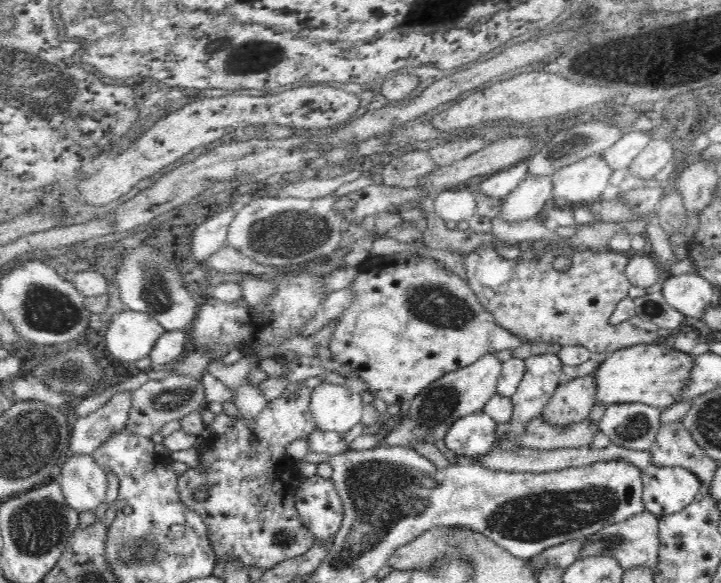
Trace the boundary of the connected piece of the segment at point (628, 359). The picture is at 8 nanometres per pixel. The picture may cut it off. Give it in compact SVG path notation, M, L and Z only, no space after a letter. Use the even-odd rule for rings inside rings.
M638 344L609 353L593 373L596 379L596 401L600 401L605 407L614 403L644 403L661 410L666 409L682 400L682 388L688 384L694 360L695 357L691 357L690 354L684 354L664 344Z

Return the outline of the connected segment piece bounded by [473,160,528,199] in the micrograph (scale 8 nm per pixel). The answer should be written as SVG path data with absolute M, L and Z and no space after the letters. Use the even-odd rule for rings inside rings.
M528 160L479 179L473 187L481 194L485 194L485 196L504 199L513 190L516 190L516 186L526 177L528 177Z

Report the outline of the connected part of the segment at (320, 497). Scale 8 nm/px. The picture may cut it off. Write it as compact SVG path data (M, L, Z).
M318 474L305 478L296 492L296 511L308 531L312 531L314 544L333 540L343 521L343 502L336 491L334 481L325 480Z

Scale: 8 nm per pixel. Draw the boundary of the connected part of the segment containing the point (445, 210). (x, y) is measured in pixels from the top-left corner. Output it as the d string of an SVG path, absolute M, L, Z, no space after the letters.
M473 187L458 190L458 192L452 192L451 189L440 192L436 196L434 207L440 224L448 221L458 223L466 220L468 222L472 216L477 215Z

